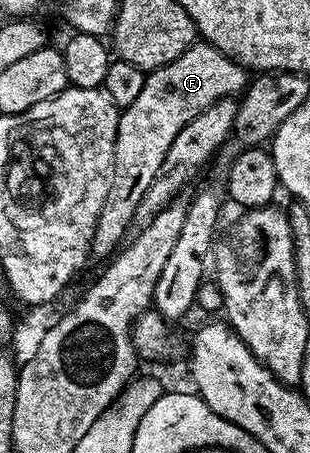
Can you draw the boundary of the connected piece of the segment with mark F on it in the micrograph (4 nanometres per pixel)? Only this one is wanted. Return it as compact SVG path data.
M203 40L197 41L189 50L182 52L182 56L178 56L178 60L157 70L147 71L142 84L142 92L135 97L132 104L122 110L118 120L108 191L104 197L102 212L98 212L98 222L90 243L90 254L93 259L102 258L108 253L111 255L125 241L124 233L127 232L128 225L133 225L138 204L158 174L166 152L170 151L170 146L178 132L186 127L190 120L194 120L199 113L206 111L206 108L210 108L220 98L235 99L247 87L249 81L250 74L245 67L238 65L233 58L229 58L218 48L209 46Z

